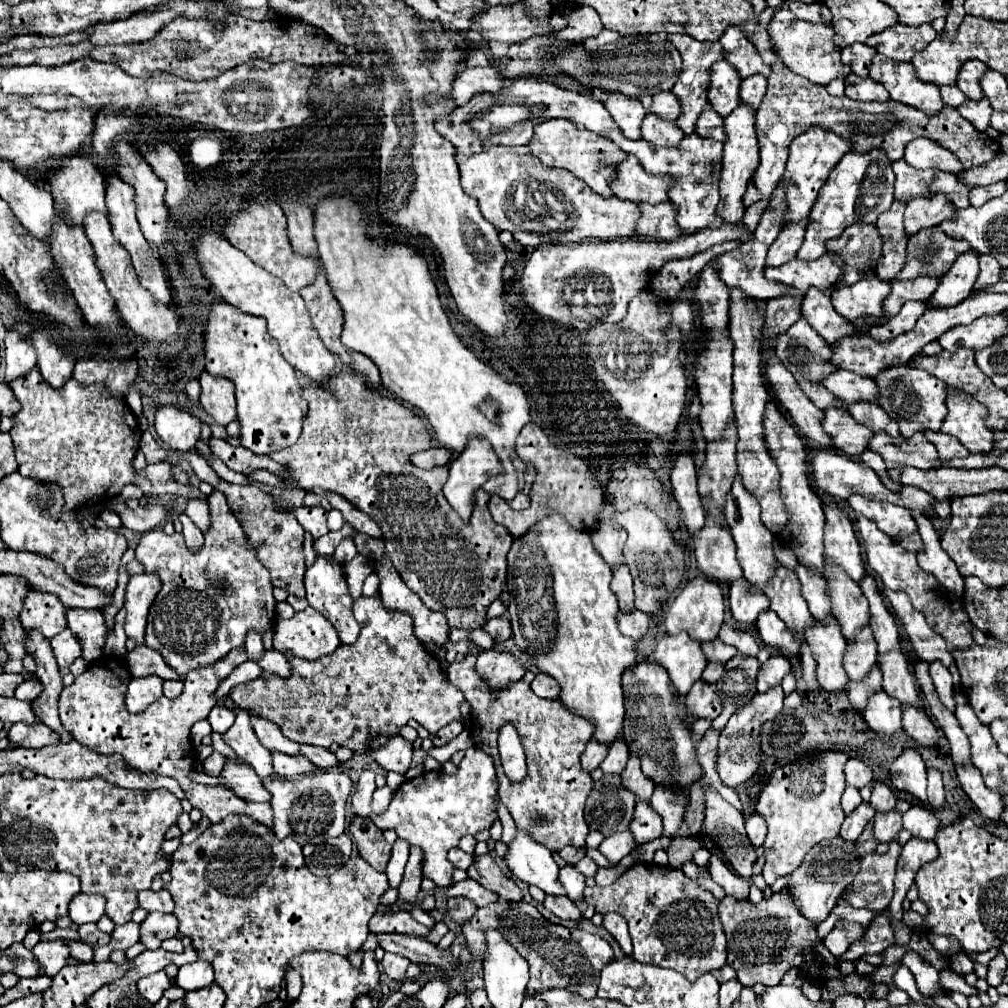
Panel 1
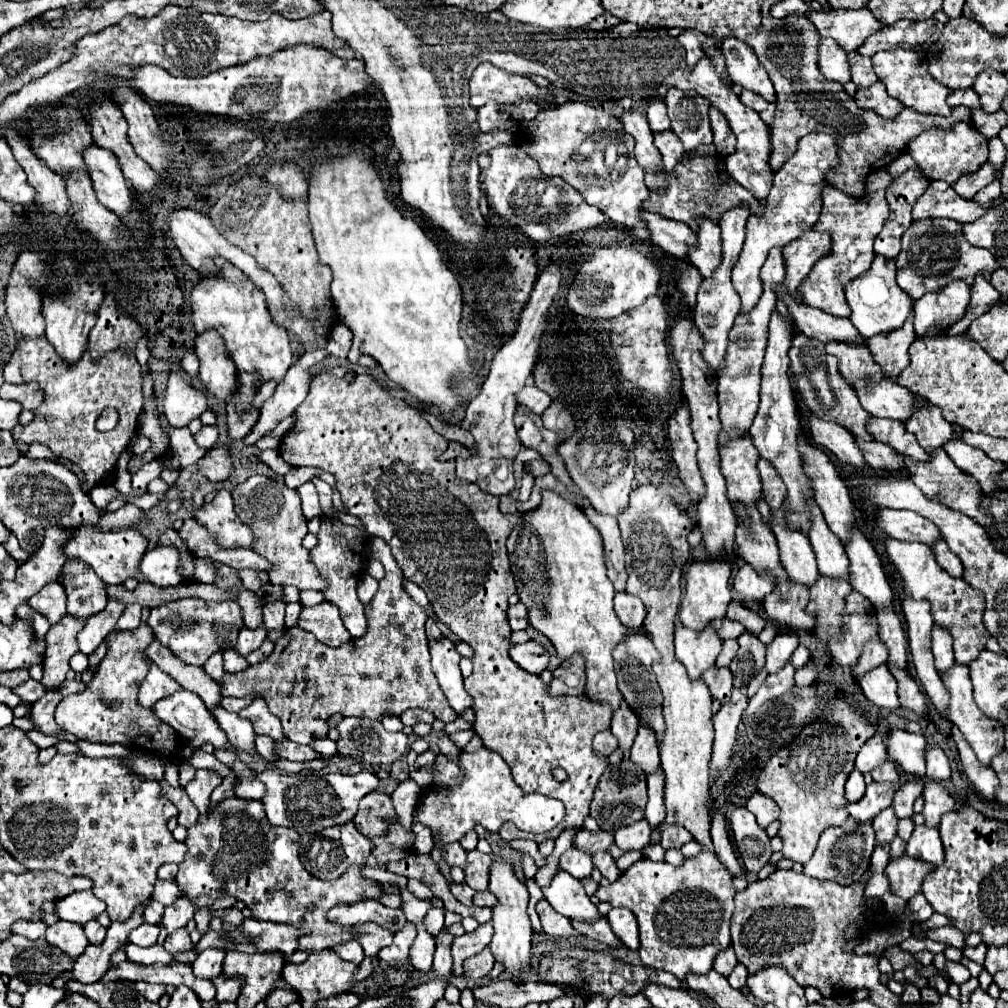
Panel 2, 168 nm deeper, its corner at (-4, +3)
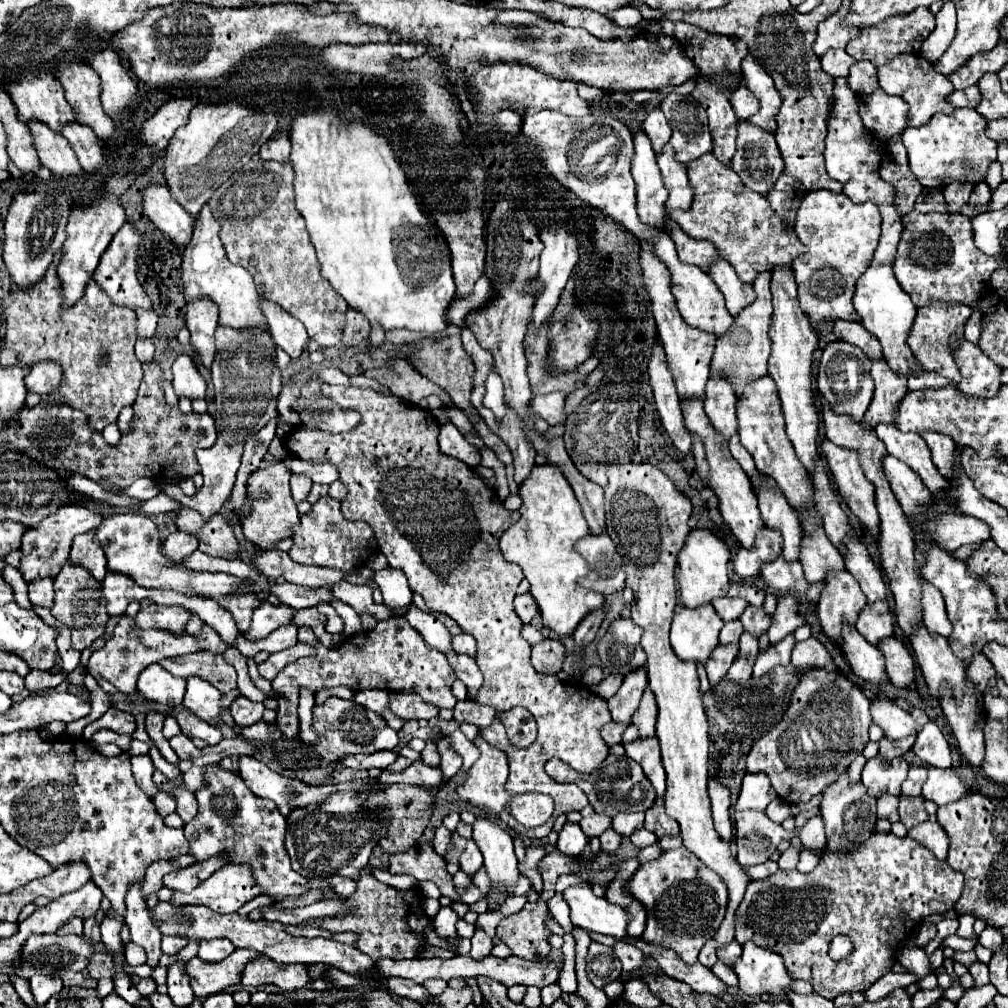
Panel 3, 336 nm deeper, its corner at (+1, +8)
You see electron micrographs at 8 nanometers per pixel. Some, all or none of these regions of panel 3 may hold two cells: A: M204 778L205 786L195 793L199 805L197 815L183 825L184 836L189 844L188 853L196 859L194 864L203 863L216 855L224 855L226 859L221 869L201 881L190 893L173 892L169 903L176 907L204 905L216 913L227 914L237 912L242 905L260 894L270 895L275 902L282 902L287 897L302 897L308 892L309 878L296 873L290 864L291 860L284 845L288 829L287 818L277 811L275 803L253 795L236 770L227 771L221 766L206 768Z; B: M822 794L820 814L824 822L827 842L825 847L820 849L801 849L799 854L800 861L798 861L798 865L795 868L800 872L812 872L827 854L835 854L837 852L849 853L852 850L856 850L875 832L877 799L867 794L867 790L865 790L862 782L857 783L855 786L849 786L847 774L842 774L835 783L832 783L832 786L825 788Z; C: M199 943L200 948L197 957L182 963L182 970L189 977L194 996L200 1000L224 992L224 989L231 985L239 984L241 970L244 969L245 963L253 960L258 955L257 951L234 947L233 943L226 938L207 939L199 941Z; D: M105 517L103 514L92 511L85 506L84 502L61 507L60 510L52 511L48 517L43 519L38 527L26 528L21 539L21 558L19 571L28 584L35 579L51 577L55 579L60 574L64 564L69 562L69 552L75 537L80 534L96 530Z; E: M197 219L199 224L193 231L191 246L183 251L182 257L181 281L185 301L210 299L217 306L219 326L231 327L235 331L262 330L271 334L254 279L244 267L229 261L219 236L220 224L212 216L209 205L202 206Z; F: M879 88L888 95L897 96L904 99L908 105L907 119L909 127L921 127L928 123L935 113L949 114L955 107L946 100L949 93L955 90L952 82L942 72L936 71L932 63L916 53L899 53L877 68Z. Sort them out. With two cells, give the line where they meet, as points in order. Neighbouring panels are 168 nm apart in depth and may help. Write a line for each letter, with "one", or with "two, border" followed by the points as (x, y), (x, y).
A: two, border (223, 865), (245, 865), (252, 875), (255, 887), (261, 893)
B: one
C: two, border (237, 948), (225, 958), (216, 962), (204, 961), (197, 957)
D: one
E: one
F: one

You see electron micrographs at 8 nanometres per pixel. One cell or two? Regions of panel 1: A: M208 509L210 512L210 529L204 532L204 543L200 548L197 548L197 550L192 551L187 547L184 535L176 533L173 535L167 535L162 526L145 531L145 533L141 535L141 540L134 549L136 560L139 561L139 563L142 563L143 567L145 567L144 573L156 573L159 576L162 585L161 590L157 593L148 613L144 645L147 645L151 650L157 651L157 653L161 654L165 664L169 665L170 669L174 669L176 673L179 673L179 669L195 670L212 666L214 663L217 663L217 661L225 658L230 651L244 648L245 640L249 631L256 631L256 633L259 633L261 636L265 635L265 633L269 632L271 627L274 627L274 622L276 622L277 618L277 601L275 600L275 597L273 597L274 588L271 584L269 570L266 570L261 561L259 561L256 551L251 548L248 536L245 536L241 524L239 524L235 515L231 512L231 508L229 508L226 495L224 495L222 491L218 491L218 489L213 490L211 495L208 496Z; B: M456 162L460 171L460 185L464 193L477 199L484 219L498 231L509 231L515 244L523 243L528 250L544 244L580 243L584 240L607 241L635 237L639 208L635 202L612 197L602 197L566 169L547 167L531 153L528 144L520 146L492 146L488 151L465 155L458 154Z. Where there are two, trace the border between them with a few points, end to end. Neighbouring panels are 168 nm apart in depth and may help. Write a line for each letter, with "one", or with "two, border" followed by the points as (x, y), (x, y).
A: one
B: one

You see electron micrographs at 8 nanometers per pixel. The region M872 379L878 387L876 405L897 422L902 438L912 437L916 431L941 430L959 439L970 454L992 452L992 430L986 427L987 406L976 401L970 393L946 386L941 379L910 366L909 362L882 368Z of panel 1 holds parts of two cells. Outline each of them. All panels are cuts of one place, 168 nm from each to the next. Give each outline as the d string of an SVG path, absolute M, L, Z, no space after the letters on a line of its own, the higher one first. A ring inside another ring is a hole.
M909 362L882 368L881 373L872 377L878 387L876 405L897 422L902 438L912 437L916 431L940 431L948 409L946 407L946 384L937 377L926 373Z
M946 386L946 393L948 413L941 424L941 432L959 439L970 454L990 454L993 436L992 430L986 427L987 406L955 387Z

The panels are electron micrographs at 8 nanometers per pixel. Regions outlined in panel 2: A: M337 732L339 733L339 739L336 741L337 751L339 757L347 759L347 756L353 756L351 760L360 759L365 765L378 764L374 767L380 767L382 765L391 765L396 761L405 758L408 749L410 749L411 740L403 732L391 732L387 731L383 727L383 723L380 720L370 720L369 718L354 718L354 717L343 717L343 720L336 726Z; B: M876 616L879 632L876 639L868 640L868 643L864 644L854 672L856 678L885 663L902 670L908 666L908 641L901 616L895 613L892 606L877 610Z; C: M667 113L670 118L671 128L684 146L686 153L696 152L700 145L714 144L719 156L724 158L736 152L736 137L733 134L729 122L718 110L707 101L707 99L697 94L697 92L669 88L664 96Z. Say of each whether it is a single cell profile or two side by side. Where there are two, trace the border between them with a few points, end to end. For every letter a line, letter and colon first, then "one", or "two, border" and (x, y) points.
A: one
B: two, border (878, 634), (888, 652), (888, 662)
C: two, border (710, 105), (707, 113), (713, 135), (712, 143)

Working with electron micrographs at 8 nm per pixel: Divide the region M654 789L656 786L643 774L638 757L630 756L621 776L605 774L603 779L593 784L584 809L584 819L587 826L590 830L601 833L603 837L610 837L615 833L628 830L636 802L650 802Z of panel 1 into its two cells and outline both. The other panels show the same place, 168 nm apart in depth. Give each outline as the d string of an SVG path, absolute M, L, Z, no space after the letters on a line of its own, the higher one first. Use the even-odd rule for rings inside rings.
M630 756L620 777L623 787L635 795L636 802L650 802L656 786L643 774L637 756Z
M605 774L587 796L584 819L590 830L610 837L628 830L635 807L635 795L623 787L621 777Z

